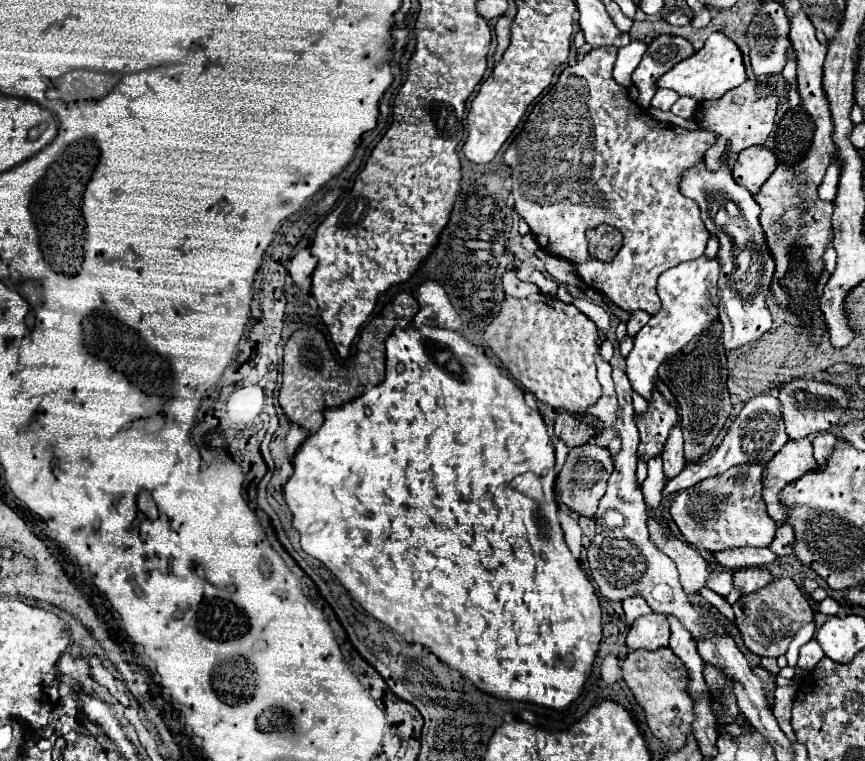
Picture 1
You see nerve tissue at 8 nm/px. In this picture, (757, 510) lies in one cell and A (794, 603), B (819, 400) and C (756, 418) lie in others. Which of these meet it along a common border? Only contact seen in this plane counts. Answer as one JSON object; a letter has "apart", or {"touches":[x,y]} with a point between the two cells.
{"A":"apart","B":"apart","C":{"touches":[719,474]}}

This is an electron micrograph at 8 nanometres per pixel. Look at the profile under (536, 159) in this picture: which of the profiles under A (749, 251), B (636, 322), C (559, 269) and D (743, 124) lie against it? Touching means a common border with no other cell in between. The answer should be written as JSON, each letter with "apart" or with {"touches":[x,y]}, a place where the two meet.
{"A":{"touches":[690,197]},"B":{"touches":[643,311]},"C":{"touches":[567,259]},"D":{"touches":[708,131]}}

